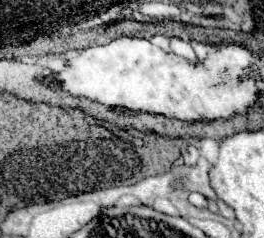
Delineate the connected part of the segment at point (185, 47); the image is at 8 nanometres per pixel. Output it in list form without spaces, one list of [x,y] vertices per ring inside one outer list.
[[[171,39],[169,41],[171,43],[171,49],[173,49],[173,53],[175,55],[179,55],[179,57],[183,57],[183,59],[187,59],[189,63],[197,63],[197,57],[195,57],[195,53],[193,53],[193,47],[189,45],[189,43],[185,43],[185,41],[181,41],[181,39]]]

